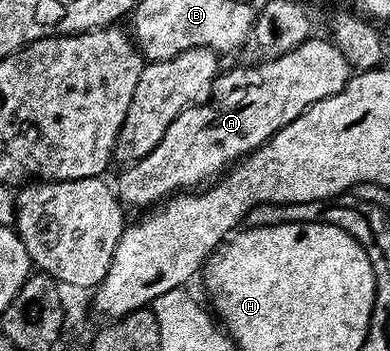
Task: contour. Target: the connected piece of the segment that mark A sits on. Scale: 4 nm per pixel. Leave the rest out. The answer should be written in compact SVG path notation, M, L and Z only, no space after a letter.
M306 38L289 52L277 58L260 61L260 66L235 66L232 70L224 69L215 79L215 89L211 97L201 105L190 106L185 112L181 112L181 116L177 116L177 120L173 120L173 124L165 128L161 144L157 144L157 148L153 148L149 156L130 163L124 169L127 171L120 176L119 186L117 185L120 203L127 208L150 208L170 195L191 192L218 179L239 159L253 153L258 146L264 146L278 130L285 128L285 124L297 120L297 116L305 113L310 106L341 92L353 71L345 56L336 48L334 41L324 38Z

